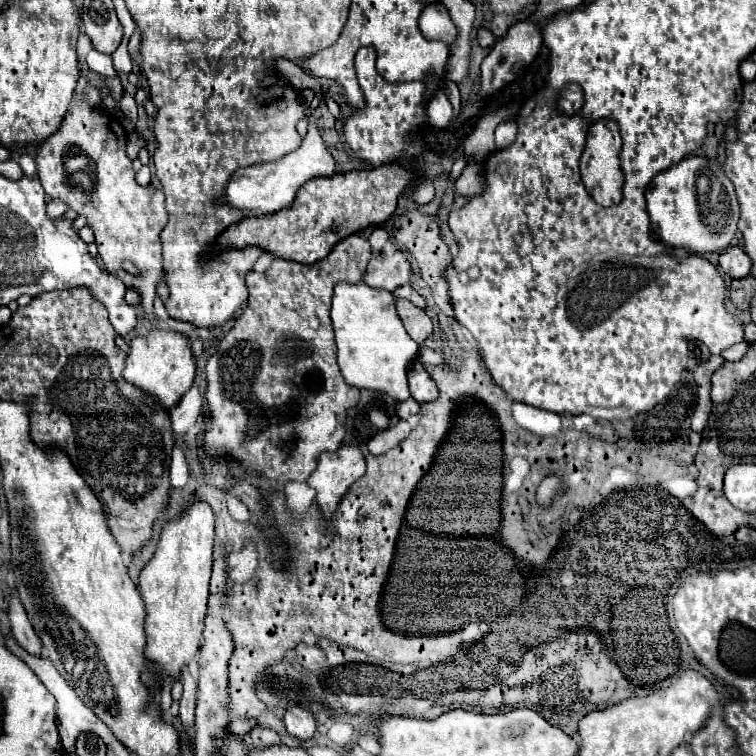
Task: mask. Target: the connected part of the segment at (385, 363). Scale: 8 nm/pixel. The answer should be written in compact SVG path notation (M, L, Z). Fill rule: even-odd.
M362 281L338 283L332 297L332 323L338 345L338 365L348 385L390 395L396 401L410 397L406 373L418 355L418 343L406 333L390 291L368 287Z

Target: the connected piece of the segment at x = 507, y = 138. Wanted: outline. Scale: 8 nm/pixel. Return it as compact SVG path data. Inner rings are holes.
M508 121L496 129L496 149L506 149L516 139L516 123Z

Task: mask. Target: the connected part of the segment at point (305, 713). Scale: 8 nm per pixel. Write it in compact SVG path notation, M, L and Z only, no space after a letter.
M294 705L294 707L286 709L284 723L286 723L286 731L292 737L298 737L300 741L310 739L314 735L314 731L316 731L316 719L314 719L314 715L308 709L300 707L300 705Z

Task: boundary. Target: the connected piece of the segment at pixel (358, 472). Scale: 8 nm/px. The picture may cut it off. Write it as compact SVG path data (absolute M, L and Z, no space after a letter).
M340 447L334 453L324 453L322 455L322 461L318 463L318 467L308 477L308 485L312 489L316 489L316 503L318 503L318 509L320 509L320 513L322 513L322 517L324 517L326 523L336 513L336 509L338 509L344 493L352 487L354 481L358 481L364 475L364 469L366 469L364 455L356 447Z

